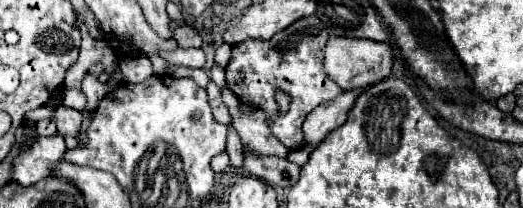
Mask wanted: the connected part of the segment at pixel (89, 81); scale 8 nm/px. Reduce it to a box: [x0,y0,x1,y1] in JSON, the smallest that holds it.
[79,74,109,144]

